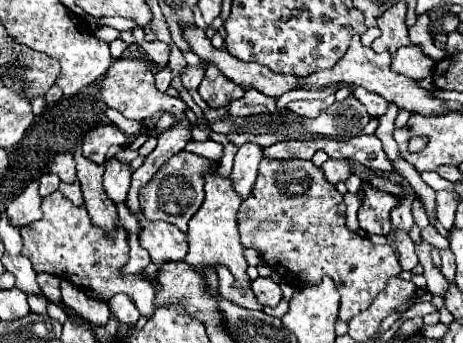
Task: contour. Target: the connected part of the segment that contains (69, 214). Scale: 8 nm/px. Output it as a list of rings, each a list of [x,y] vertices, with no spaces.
[[[53,192],[43,198],[41,202],[43,218],[37,222],[31,222],[21,228],[23,236],[23,254],[31,260],[35,272],[47,272],[59,278],[69,280],[73,286],[81,290],[95,292],[97,296],[103,296],[105,300],[113,298],[115,294],[123,292],[129,298],[133,298],[137,310],[141,316],[151,318],[155,308],[155,290],[143,276],[119,276],[119,266],[123,266],[129,260],[129,244],[127,244],[127,232],[121,228],[113,236],[101,234],[97,226],[89,222],[89,214],[85,206],[75,208],[63,194]]]

